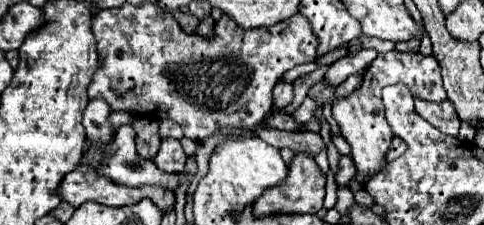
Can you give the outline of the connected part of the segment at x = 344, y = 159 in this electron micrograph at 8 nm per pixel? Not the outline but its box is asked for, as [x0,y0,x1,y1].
[337,156,357,186]

